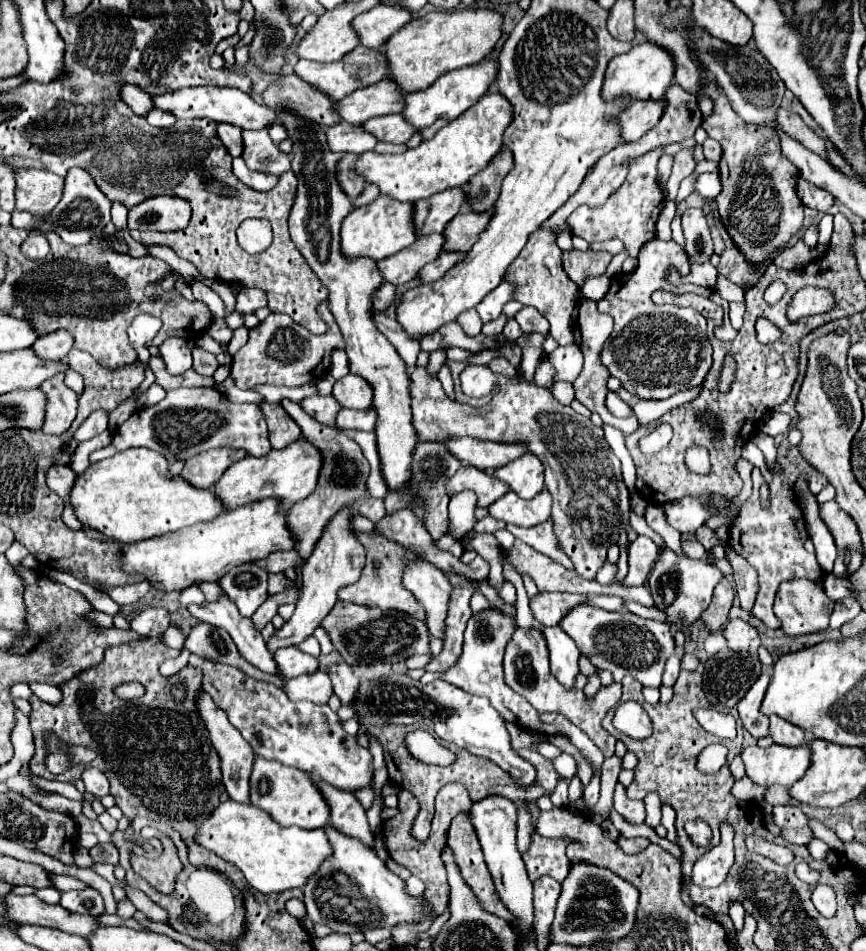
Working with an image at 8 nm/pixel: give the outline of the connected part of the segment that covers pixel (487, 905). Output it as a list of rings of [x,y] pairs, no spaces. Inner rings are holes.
[[[467,815],[455,817],[455,821],[451,823],[451,829],[449,829],[449,835],[447,835],[447,845],[453,849],[461,875],[467,881],[467,885],[471,885],[471,889],[477,893],[477,897],[481,899],[483,909],[497,917],[503,917],[505,921],[511,921],[513,919],[511,913],[507,913],[505,905],[499,901],[491,873],[489,873],[483,853],[481,853],[477,833]]]

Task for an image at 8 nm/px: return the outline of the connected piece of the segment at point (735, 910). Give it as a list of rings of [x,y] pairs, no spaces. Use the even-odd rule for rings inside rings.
[[[731,901],[729,903],[729,917],[733,919],[735,929],[739,931],[743,927],[743,917],[745,917],[745,909],[743,909],[743,905],[739,901]]]

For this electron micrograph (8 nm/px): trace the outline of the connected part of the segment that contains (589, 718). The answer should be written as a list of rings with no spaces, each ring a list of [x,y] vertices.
[[[519,627],[515,631],[515,635],[513,635],[513,639],[505,651],[505,683],[513,691],[523,695],[527,701],[531,701],[531,705],[535,709],[559,711],[559,713],[567,715],[567,719],[571,723],[579,725],[579,729],[583,729],[593,739],[593,743],[603,751],[605,757],[613,757],[617,739],[601,727],[601,721],[603,721],[605,713],[621,699],[621,683],[613,683],[611,687],[601,687],[601,691],[593,699],[587,699],[585,693],[577,691],[577,689],[565,691],[563,685],[559,685],[549,671],[549,649],[545,645],[545,637],[543,637],[543,631],[539,627],[533,627],[533,629],[521,629]]]

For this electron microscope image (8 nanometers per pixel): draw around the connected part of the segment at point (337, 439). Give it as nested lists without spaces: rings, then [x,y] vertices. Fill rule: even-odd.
[[[283,401],[281,403],[283,409],[289,413],[289,417],[301,427],[301,433],[307,441],[311,441],[323,457],[323,467],[319,471],[319,481],[315,491],[311,493],[311,497],[299,501],[299,505],[295,505],[295,509],[291,509],[287,513],[287,529],[291,531],[293,543],[295,543],[295,551],[301,555],[303,561],[307,561],[317,545],[317,541],[323,535],[325,525],[331,521],[333,515],[337,515],[339,511],[359,503],[365,495],[367,495],[367,477],[369,477],[369,461],[365,459],[361,447],[349,439],[345,433],[337,431],[335,427],[325,427],[319,425],[311,415],[307,415],[299,403],[293,401]]]

